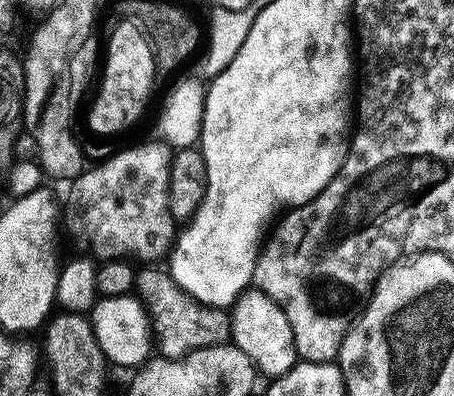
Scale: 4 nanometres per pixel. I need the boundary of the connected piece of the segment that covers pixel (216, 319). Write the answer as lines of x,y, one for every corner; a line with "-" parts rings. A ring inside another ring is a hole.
145,265
140,268
145,277
135,277
143,281
153,281
155,291
165,291
165,297
169,297
169,303
165,303
165,313
161,313
159,329
151,329
154,340
161,342
160,354
166,359
177,359
190,351
198,351
204,347
213,347
217,343
227,343
231,339
231,319
220,307
209,307
201,303
191,293
187,293
182,287
175,291
171,281
167,281
170,275
168,270
161,270
157,265

